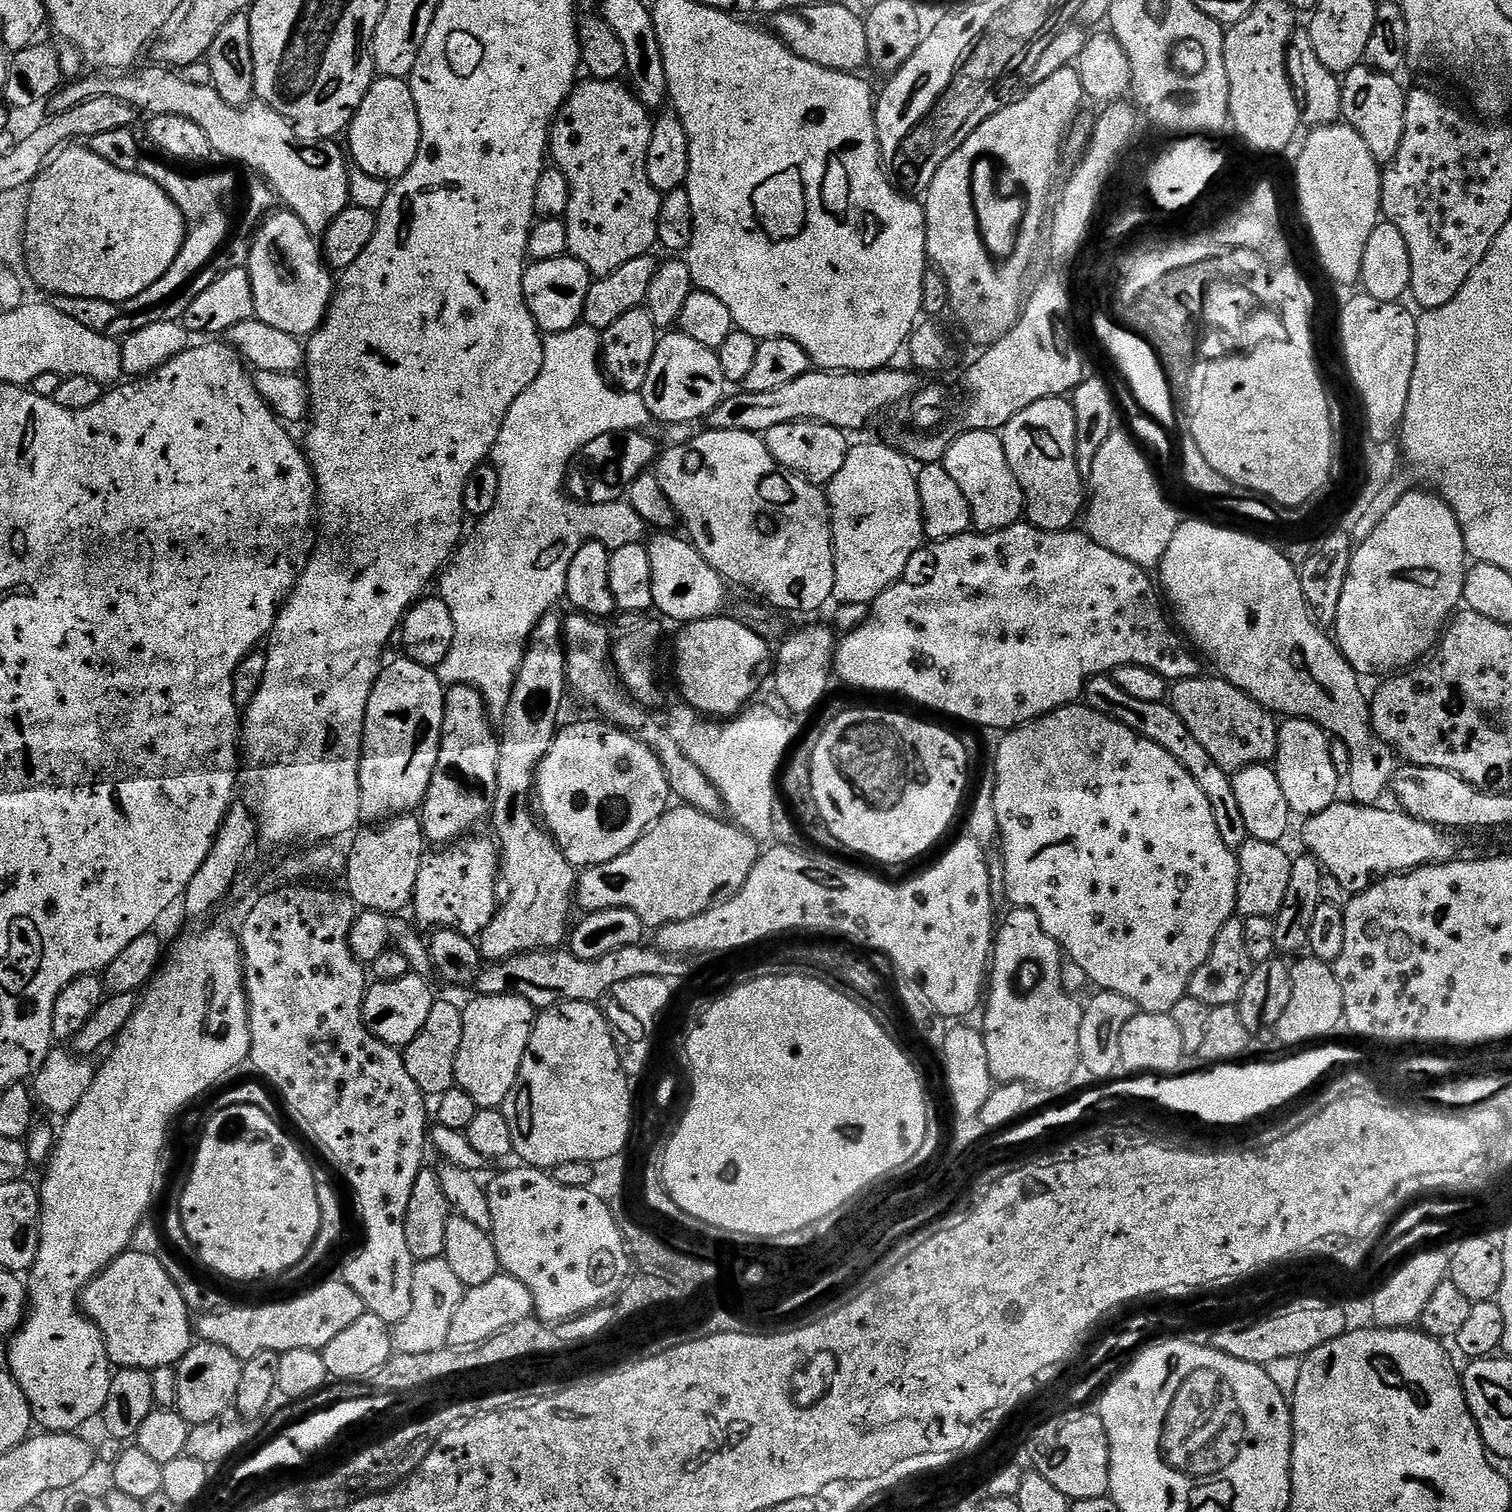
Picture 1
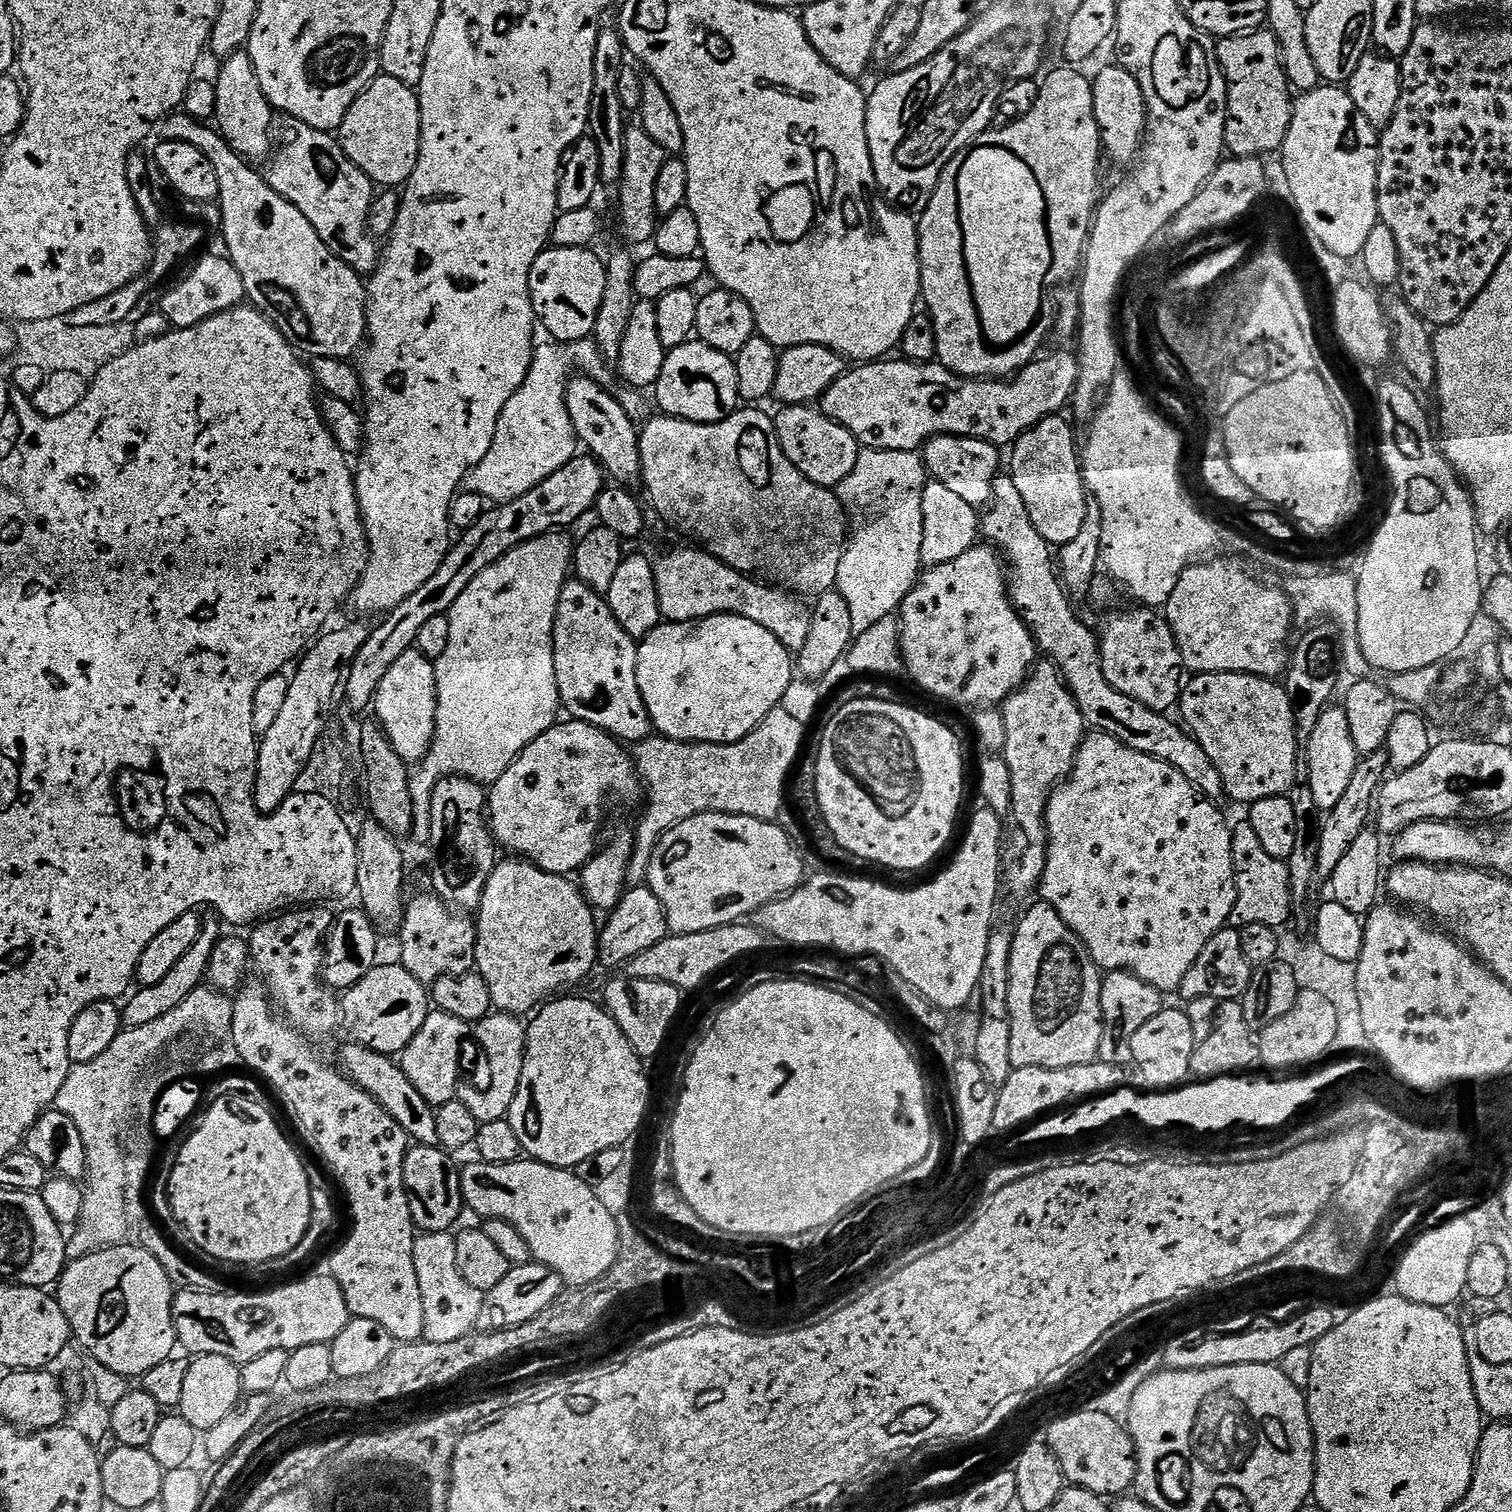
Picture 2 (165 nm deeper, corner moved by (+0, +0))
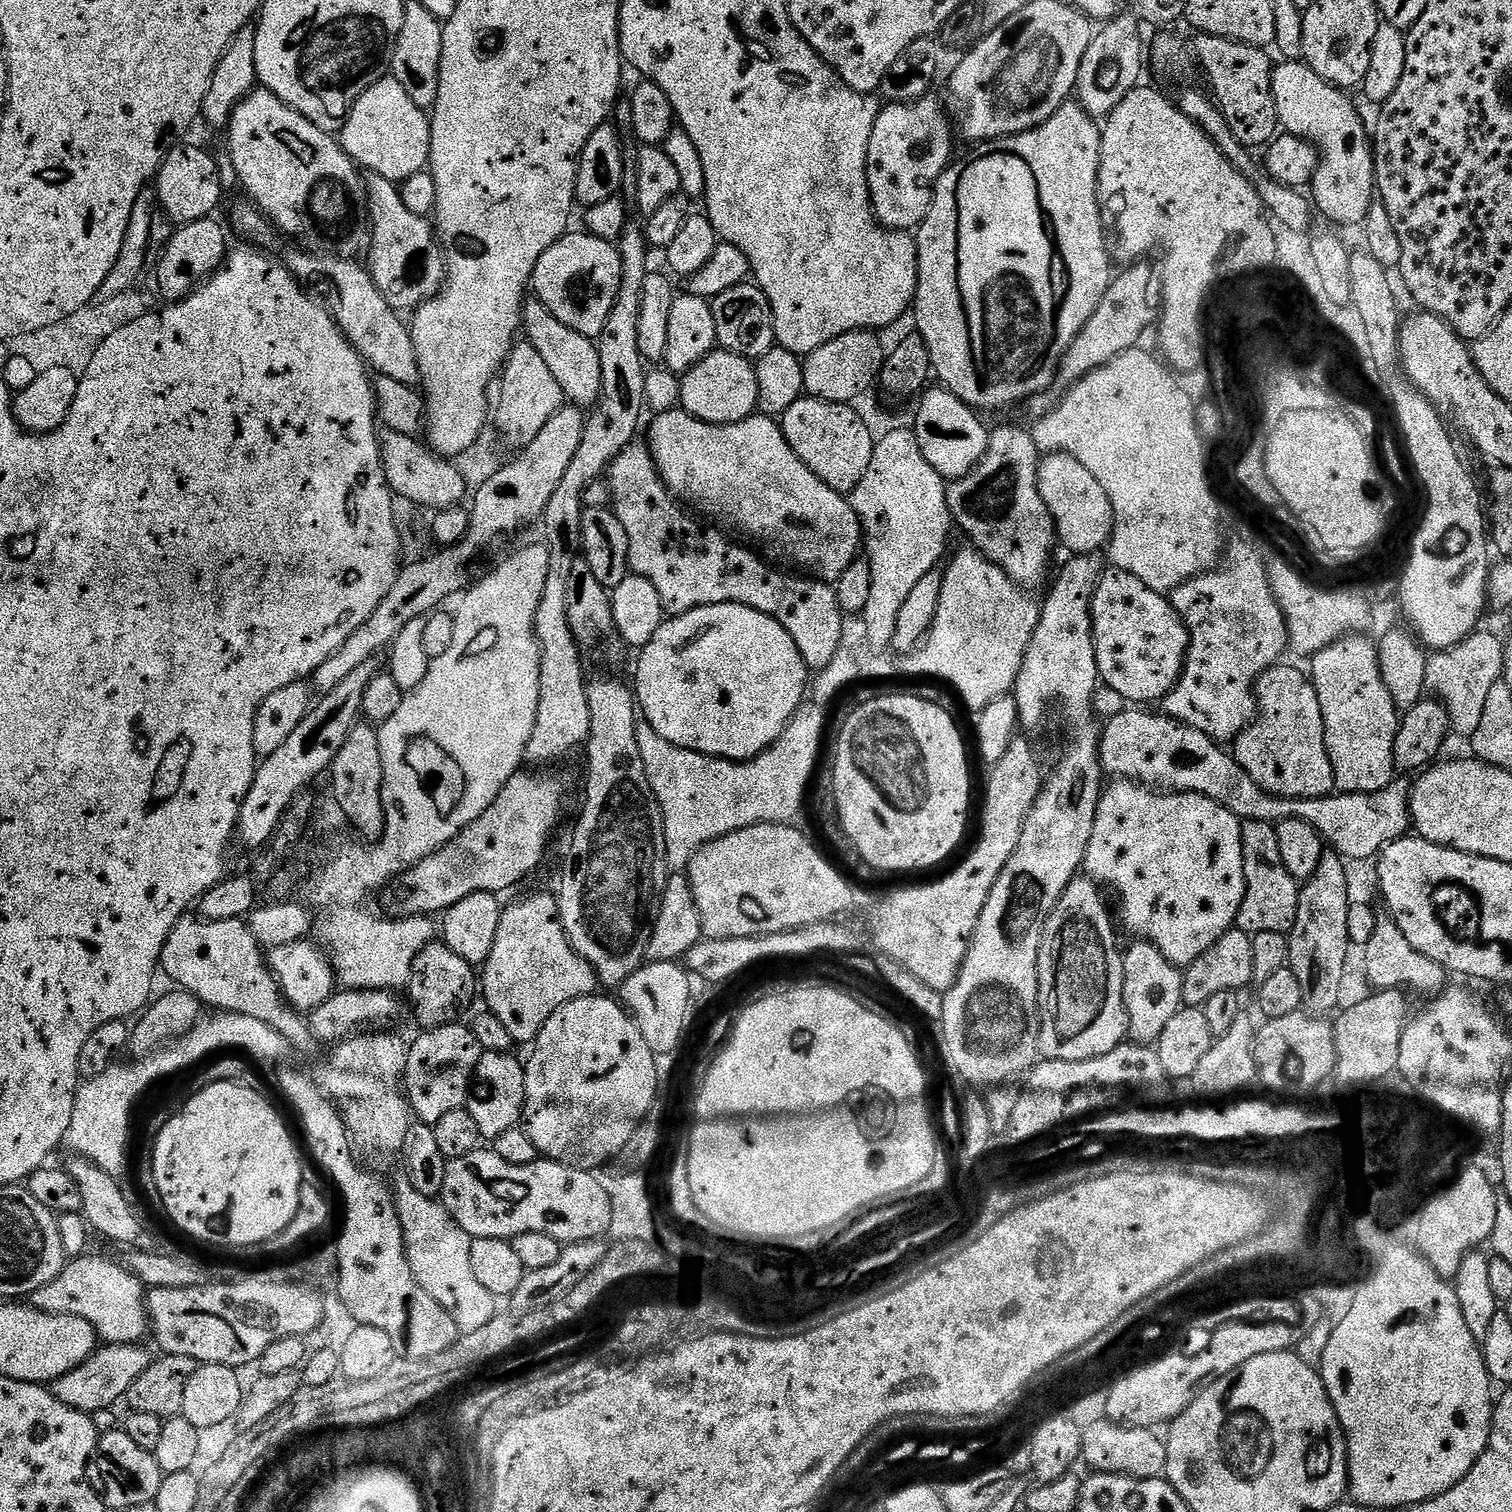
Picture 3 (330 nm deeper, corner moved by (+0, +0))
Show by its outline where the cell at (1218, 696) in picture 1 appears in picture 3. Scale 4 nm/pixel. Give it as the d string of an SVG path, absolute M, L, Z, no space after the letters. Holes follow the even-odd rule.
M1281 662L1256 680L1256 718L1236 735L1230 751L1236 761L1272 796L1316 800L1337 791L1324 741L1324 719L1309 673Z

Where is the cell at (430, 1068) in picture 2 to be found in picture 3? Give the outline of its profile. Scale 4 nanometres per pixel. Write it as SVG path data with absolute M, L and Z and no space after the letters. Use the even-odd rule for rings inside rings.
M457 1022L430 1028L419 1033L421 1036L416 1041L411 1041L406 1058L406 1066L402 1077L402 1088L406 1093L406 1099L411 1112L421 1124L434 1125L438 1118L450 1114L450 1110L458 1110L465 1107L468 1097L474 1088L476 1067L482 1055L482 1049L478 1038L474 1038L471 1027L467 1023Z

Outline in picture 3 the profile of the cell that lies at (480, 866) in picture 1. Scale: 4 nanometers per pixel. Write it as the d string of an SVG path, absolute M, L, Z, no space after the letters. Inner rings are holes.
M433 942L424 947L414 958L412 973L408 979L406 995L412 999L412 1012L421 1025L427 1030L457 1023L460 1016L472 1004L472 999L478 996L477 969L464 958L458 958L454 950L450 950L442 942Z

